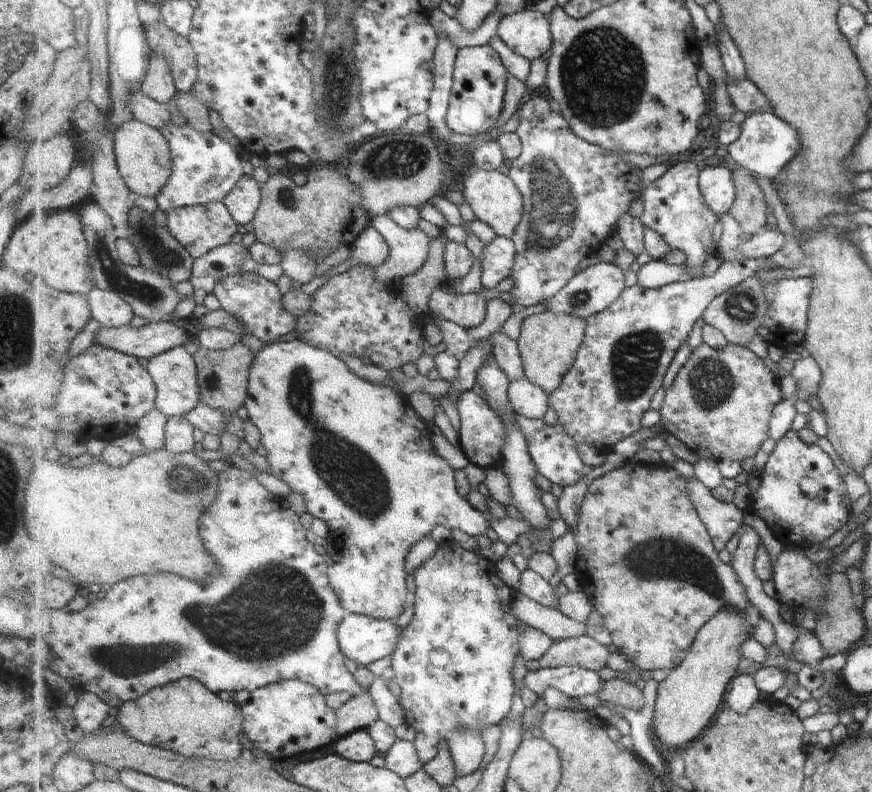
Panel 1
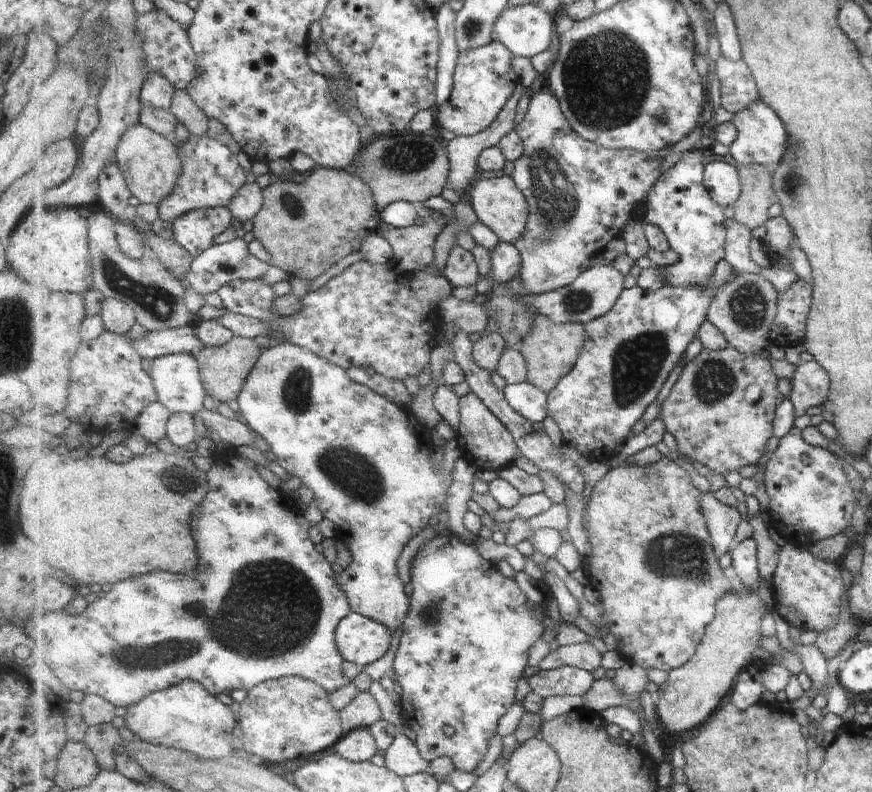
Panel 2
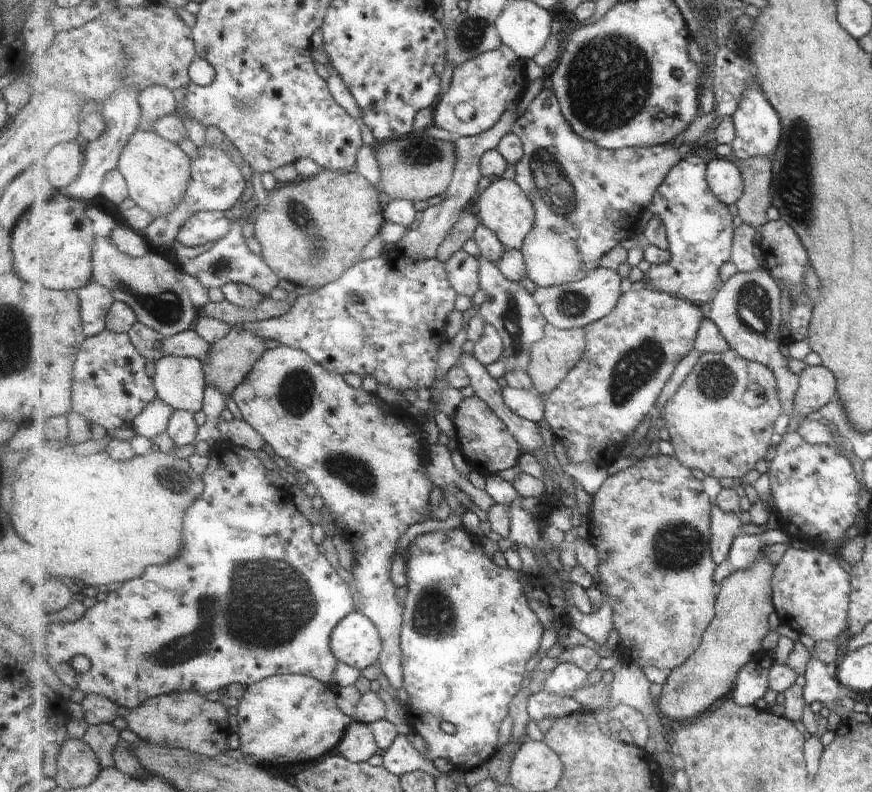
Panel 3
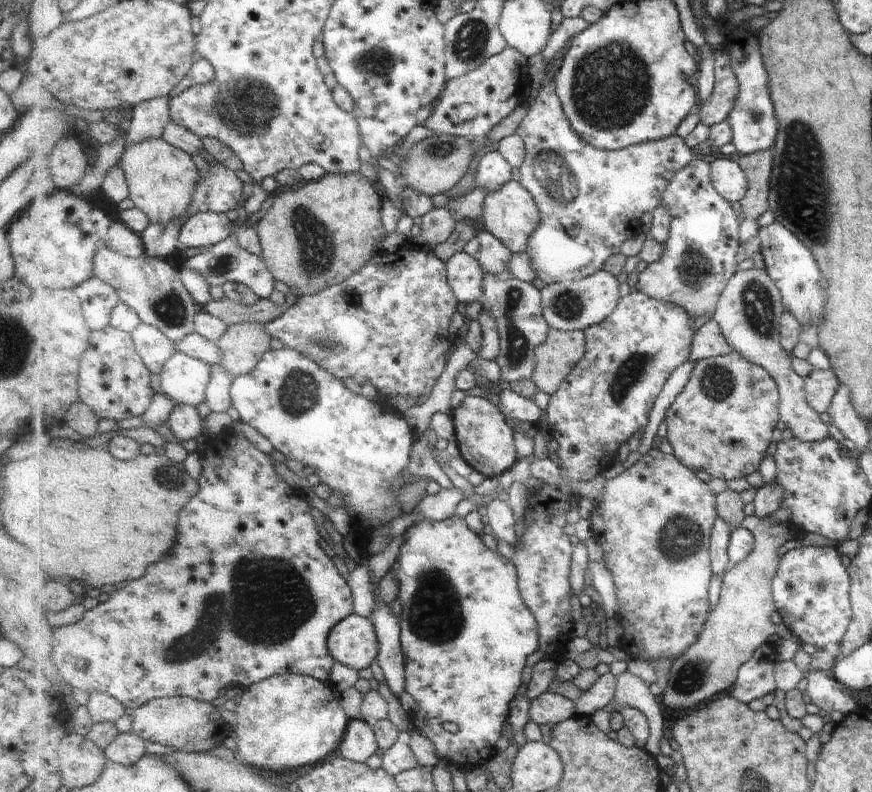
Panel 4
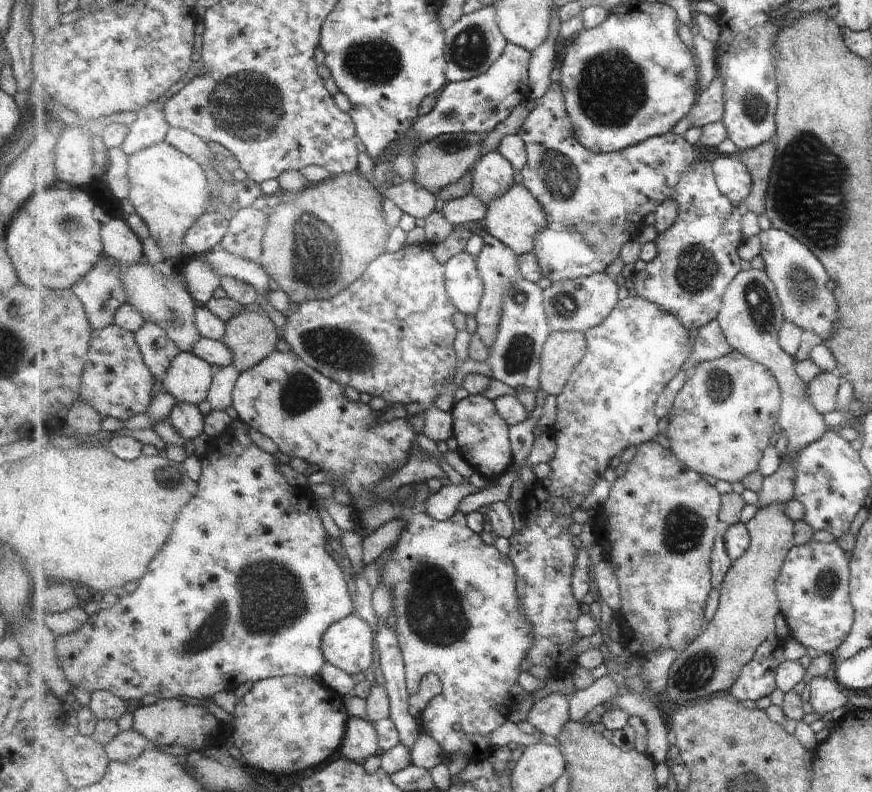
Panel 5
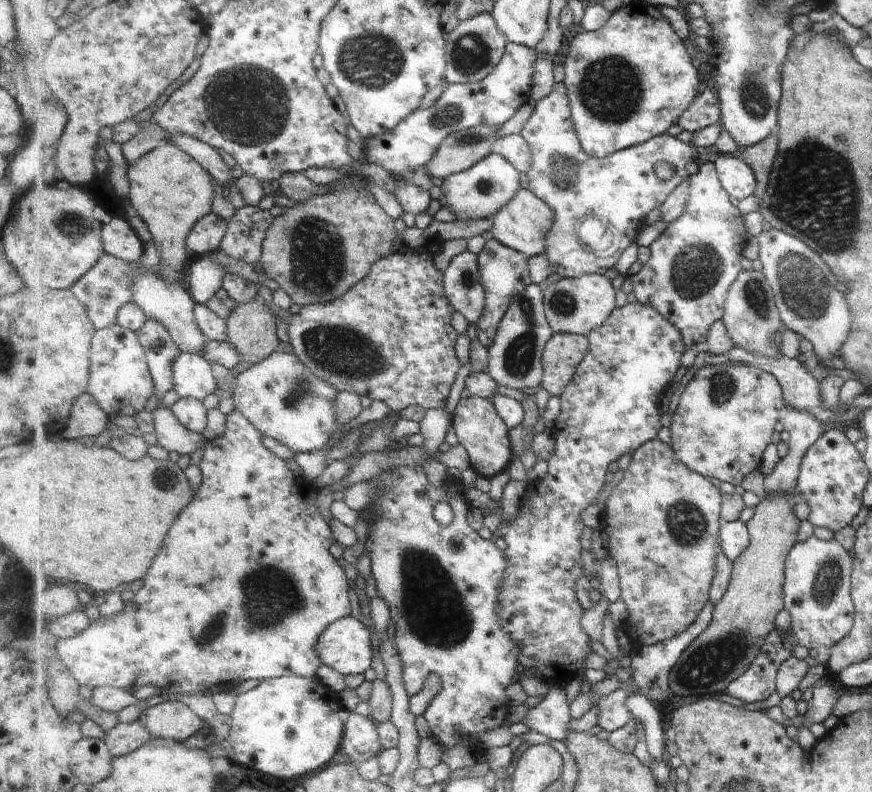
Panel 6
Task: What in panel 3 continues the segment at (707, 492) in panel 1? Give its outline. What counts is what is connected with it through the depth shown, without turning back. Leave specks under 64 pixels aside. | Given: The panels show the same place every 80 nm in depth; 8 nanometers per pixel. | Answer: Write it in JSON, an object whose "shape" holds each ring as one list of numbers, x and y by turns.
{"shape":[[717,504,711,508,712,554,719,566,729,559,730,551,743,522,735,512,723,512]]}

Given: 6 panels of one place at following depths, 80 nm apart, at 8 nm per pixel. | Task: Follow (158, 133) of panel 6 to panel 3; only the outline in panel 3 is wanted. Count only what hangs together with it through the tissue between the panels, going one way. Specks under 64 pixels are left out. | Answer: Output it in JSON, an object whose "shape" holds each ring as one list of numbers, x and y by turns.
{"shape":[[167,86,145,88,140,94,140,104,143,120,141,120,138,130,155,131,155,120,159,120,167,114,174,114,178,108,174,90,170,90]]}

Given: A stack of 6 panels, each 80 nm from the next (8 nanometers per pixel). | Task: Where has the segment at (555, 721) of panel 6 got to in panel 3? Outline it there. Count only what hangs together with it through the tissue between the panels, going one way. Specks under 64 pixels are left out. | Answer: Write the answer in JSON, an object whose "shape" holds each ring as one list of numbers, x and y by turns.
{"shape":[[535,691,529,696,527,706,530,719,538,724,549,716,565,718,569,714,575,714,582,710,582,705,572,697,553,696,549,692]]}

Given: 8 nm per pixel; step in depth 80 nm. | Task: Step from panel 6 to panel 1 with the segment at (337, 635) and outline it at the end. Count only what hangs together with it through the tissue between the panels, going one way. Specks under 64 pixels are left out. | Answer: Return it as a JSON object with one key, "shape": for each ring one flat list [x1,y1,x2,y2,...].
{"shape":[[349,613,338,628,343,655,363,666,393,654,399,638,394,622,357,613]]}

